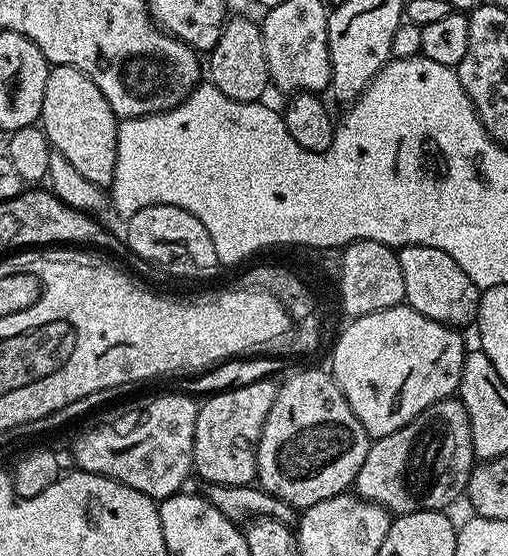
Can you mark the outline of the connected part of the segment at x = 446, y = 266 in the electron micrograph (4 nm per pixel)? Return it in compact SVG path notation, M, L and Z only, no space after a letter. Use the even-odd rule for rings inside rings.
M400 247L397 254L401 261L401 274L405 276L406 306L417 309L425 317L443 323L446 327L463 329L467 322L474 320L479 313L480 288L465 277L465 269L441 253L441 249L428 247Z

